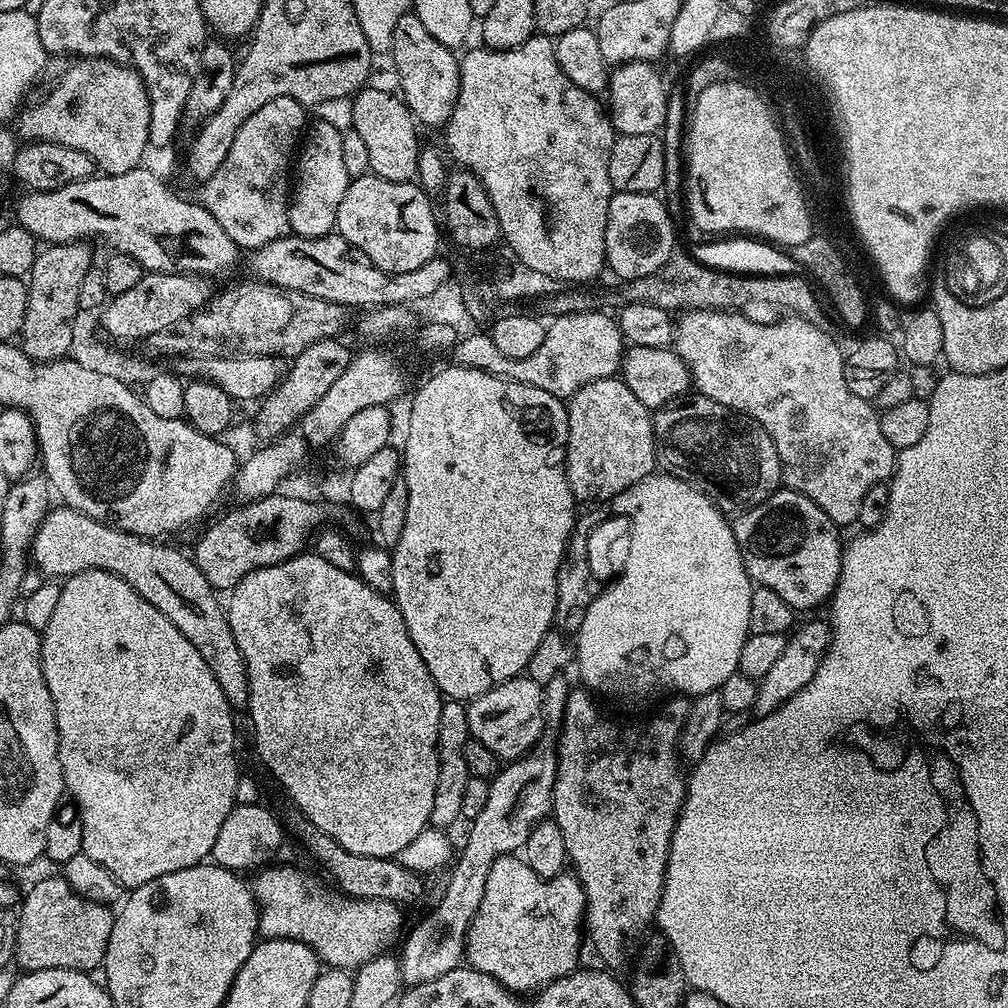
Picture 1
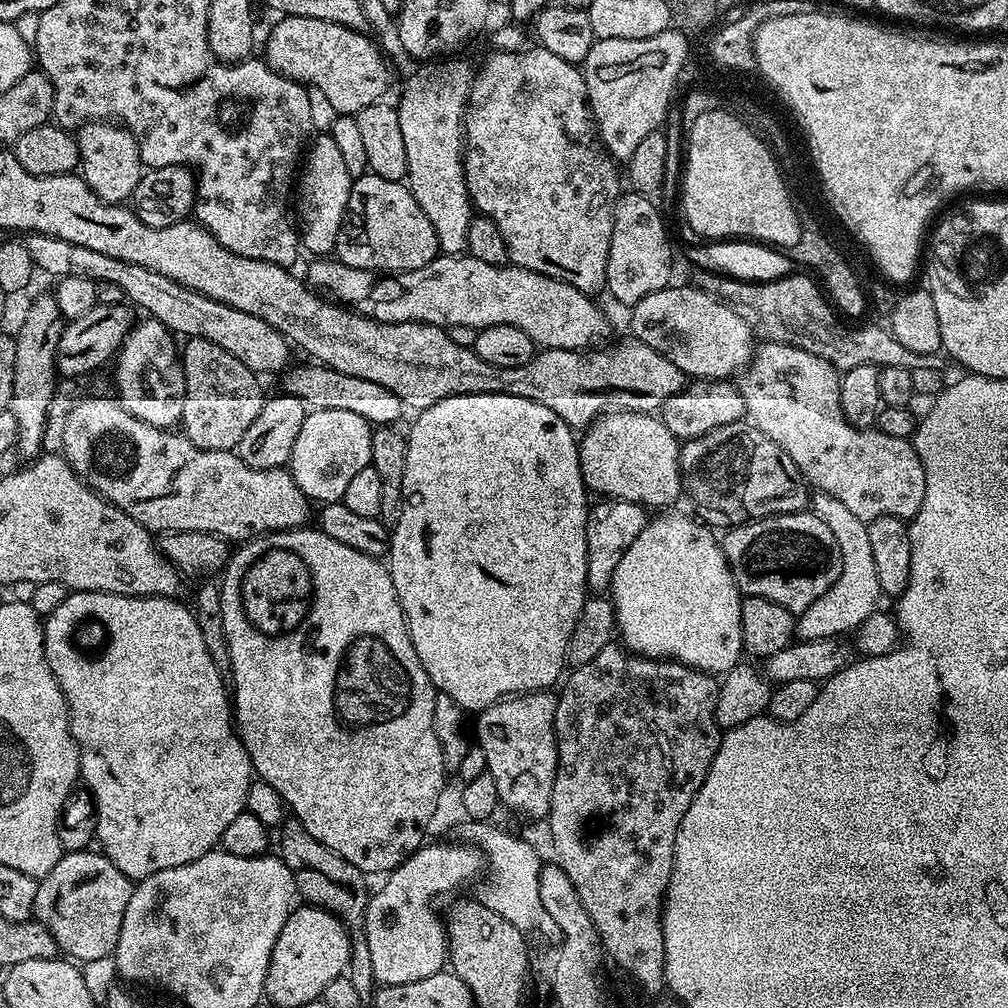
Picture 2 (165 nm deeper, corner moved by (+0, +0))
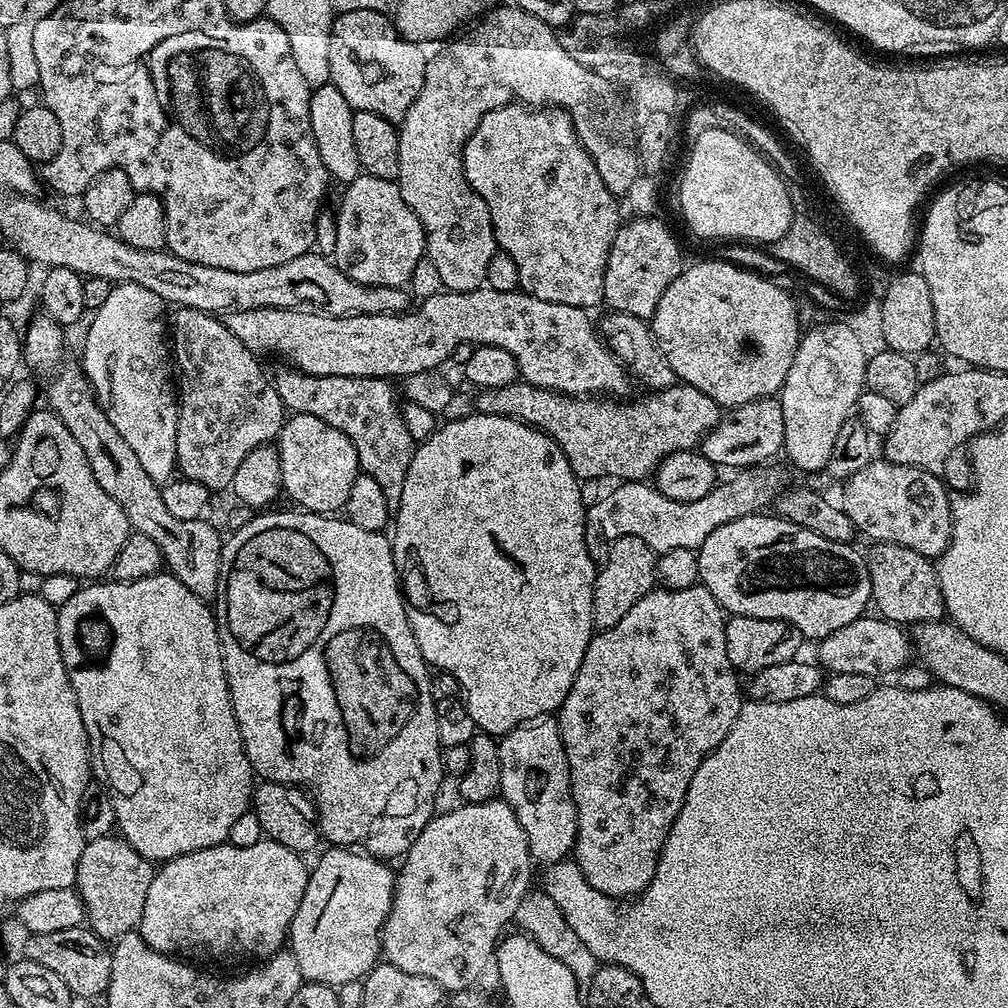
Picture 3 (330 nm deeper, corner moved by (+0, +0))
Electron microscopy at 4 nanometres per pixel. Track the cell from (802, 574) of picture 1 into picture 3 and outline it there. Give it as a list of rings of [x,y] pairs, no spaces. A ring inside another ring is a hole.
[[[768,515],[743,516],[734,522],[726,522],[726,526],[718,526],[718,530],[714,530],[714,534],[710,534],[696,552],[699,583],[705,584],[710,594],[714,594],[725,613],[781,620],[793,624],[801,637],[808,639],[809,636],[813,642],[819,642],[834,634],[834,630],[850,626],[850,622],[869,611],[872,587],[868,561],[862,552],[852,548],[851,543],[830,542],[830,538],[822,538],[822,534],[816,534],[787,518]]]

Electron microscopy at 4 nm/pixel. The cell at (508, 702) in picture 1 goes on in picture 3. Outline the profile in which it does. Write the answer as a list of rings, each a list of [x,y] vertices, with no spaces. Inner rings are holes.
[[[541,718],[529,720],[527,724],[519,724],[505,736],[499,737],[500,763],[499,795],[514,810],[522,830],[526,834],[528,849],[537,865],[557,864],[559,860],[569,859],[576,847],[576,807],[570,786],[570,770],[566,762],[566,750],[562,746],[560,726],[555,719]]]

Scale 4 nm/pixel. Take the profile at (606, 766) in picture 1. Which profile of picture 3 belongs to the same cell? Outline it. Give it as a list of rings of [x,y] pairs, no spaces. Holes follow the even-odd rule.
[[[697,582],[685,588],[656,586],[642,598],[638,598],[638,602],[630,606],[630,611],[617,624],[597,631],[586,646],[586,654],[582,654],[582,666],[578,666],[578,674],[574,674],[574,682],[558,710],[558,723],[562,746],[566,750],[570,786],[576,807],[574,859],[586,882],[594,886],[594,890],[602,890],[602,894],[613,898],[635,898],[646,890],[646,886],[650,886],[656,873],[660,851],[682,810],[682,802],[686,798],[690,778],[694,778],[694,770],[698,770],[700,763],[718,747],[722,738],[730,734],[730,726],[734,726],[738,718],[742,703],[742,680],[733,668],[730,658],[726,658],[725,619],[720,604],[705,584]]]

